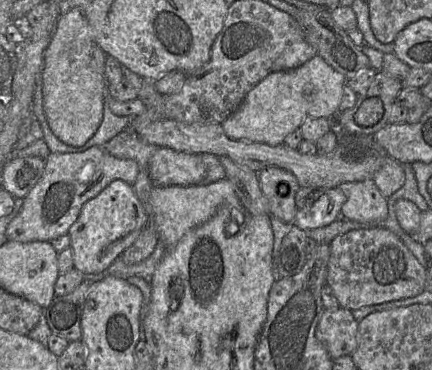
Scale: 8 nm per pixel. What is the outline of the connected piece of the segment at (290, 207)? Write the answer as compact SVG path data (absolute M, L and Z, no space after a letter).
M276 166L255 172L260 189L268 201L270 218L292 223L296 213L295 194L300 187L295 176Z

